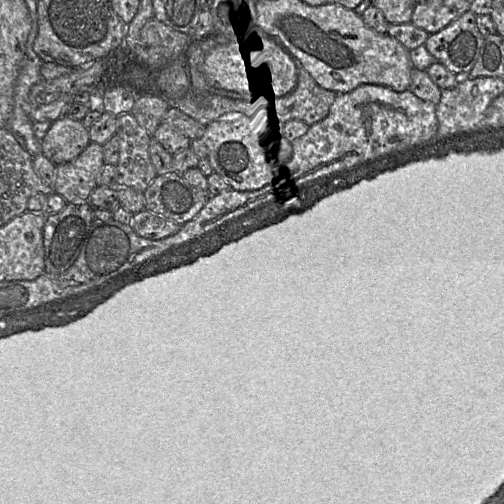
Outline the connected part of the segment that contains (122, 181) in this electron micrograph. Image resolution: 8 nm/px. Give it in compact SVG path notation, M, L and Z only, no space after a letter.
M132 113L118 116L119 142L118 186L126 185L145 192L157 177L150 157L153 136L142 127Z

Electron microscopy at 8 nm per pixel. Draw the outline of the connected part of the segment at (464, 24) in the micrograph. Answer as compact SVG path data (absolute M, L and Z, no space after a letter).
M471 11L452 21L440 32L428 36L424 48L447 70L458 77L466 76L484 46L476 17Z

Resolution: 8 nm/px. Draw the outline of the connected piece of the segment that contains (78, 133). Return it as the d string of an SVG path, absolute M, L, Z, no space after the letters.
M68 116L52 122L41 140L42 153L55 165L74 160L89 144L89 129L81 120Z

